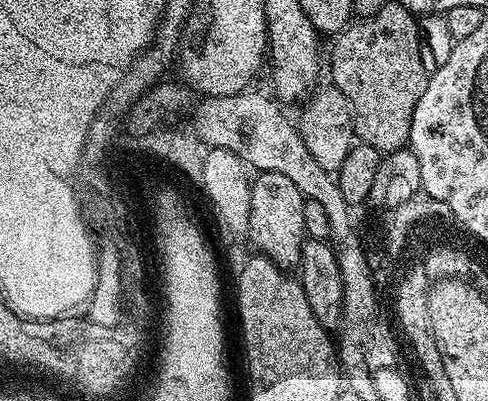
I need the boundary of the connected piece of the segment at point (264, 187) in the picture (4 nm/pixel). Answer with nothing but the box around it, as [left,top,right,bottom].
[247,172,306,266]

